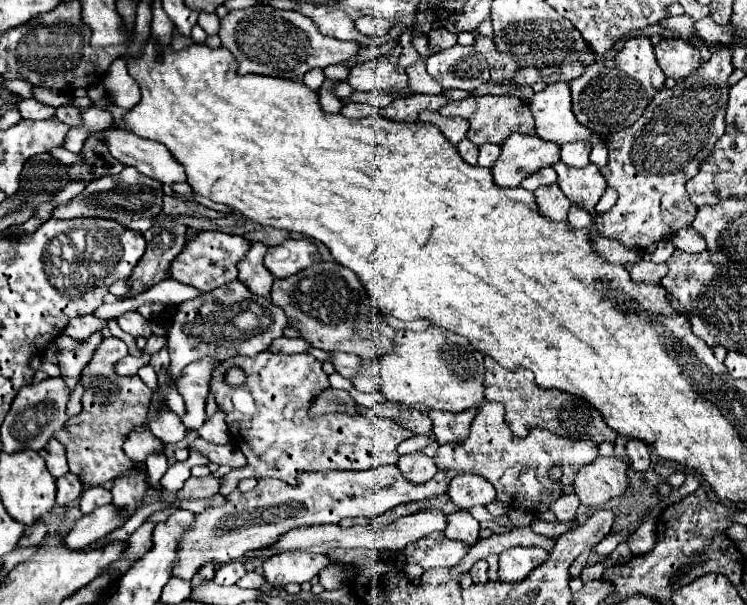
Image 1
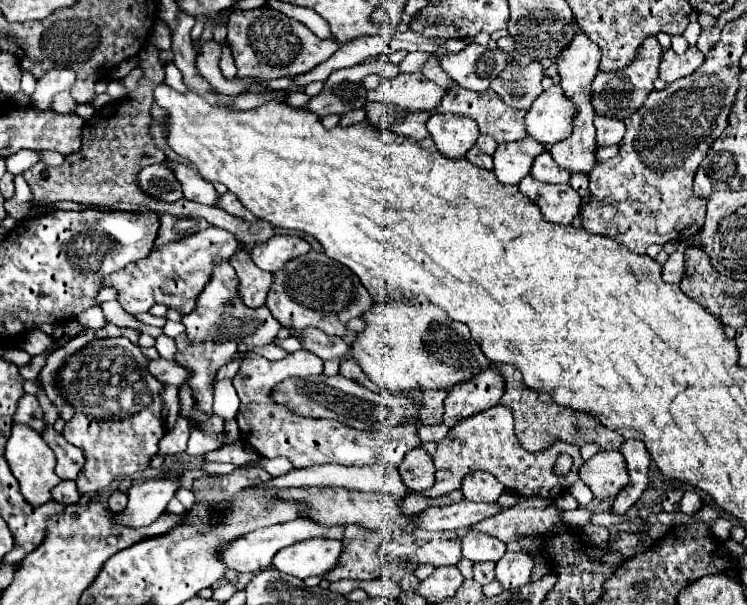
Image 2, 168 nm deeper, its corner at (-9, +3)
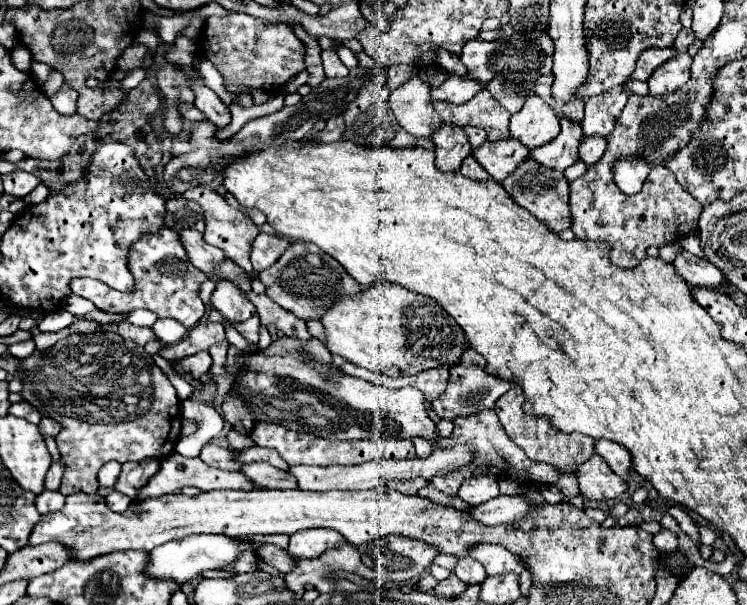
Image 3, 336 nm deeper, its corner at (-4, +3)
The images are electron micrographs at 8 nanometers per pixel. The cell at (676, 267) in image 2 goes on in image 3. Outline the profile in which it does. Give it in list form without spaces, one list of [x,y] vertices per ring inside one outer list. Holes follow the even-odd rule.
[[[682,250],[674,260],[676,272],[690,284],[690,286],[718,286],[724,284],[724,274],[704,258],[698,258],[686,250]]]

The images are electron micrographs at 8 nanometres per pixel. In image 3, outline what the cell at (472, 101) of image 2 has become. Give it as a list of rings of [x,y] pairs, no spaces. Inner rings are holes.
[[[480,90],[466,104],[454,105],[449,102],[434,102],[438,116],[444,124],[458,126],[480,126],[486,130],[488,140],[504,140],[508,138],[508,118],[510,114],[487,91]]]

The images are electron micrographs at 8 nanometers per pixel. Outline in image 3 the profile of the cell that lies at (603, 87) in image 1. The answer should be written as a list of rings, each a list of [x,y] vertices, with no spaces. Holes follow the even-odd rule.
[[[672,46],[670,48],[650,48],[648,52],[642,52],[640,60],[636,64],[636,70],[630,76],[630,80],[648,80],[658,66],[662,66],[668,60],[672,60],[676,54],[678,52]]]

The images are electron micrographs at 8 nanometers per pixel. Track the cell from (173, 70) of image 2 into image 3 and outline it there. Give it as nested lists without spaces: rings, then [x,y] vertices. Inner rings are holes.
[[[182,104],[182,106],[180,106],[180,112],[182,112],[182,116],[184,116],[188,122],[192,122],[192,124],[198,124],[198,122],[204,122],[204,120],[206,120],[206,116],[204,116],[200,110],[196,110],[192,104]]]

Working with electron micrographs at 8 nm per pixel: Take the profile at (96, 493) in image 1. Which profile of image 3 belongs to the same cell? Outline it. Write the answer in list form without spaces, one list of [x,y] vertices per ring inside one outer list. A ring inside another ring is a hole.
[[[110,492],[110,494],[106,496],[106,504],[108,504],[108,508],[110,508],[112,512],[124,512],[124,508],[128,508],[130,502],[132,502],[132,500],[130,500],[126,494],[120,494],[120,492]]]

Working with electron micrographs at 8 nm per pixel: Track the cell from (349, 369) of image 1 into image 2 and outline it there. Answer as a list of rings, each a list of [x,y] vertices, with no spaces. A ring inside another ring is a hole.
[[[309,328],[309,332],[293,332],[293,336],[303,338],[305,350],[311,350],[313,354],[321,356],[323,360],[349,360],[349,346],[345,340],[337,336],[325,336],[323,332],[317,332],[315,328]]]

